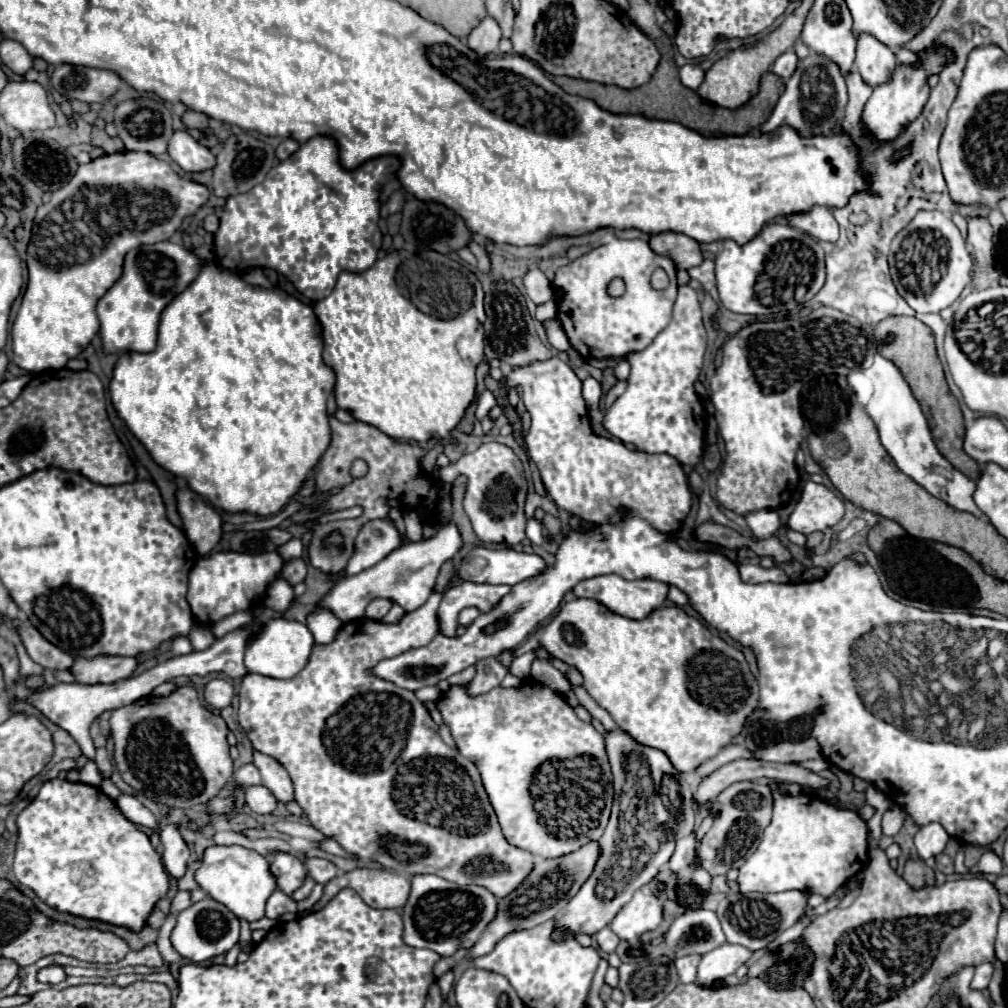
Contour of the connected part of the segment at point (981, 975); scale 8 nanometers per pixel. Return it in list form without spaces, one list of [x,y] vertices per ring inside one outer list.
[[[980,963],[980,965],[976,967],[976,975],[974,975],[974,979],[972,979],[974,989],[986,989],[988,983],[990,983],[992,973],[994,973],[994,965],[992,965],[992,963]]]

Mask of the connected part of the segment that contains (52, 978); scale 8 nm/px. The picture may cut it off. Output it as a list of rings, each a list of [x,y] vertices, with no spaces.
[[[54,965],[54,967],[44,967],[44,969],[38,973],[38,979],[40,979],[42,983],[56,985],[56,983],[60,983],[60,981],[66,979],[66,973],[64,973],[64,969],[58,967],[58,965]]]

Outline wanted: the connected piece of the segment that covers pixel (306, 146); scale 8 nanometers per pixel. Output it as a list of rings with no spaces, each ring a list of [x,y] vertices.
[[[318,135],[308,139],[286,161],[272,167],[262,183],[258,183],[248,193],[234,195],[226,201],[224,213],[220,217],[220,229],[214,235],[216,257],[220,265],[226,269],[272,267],[286,275],[308,299],[320,301],[328,297],[344,269],[364,271],[374,265],[382,243],[382,233],[378,229],[380,191],[388,177],[398,169],[400,159],[396,155],[376,157],[356,169],[344,169],[338,157],[338,145],[332,137]]]

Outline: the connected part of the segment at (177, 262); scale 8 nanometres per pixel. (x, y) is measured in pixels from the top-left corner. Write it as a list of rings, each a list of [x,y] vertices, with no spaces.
[[[170,241],[140,245],[128,251],[124,257],[120,279],[106,291],[96,307],[104,349],[110,353],[154,351],[162,309],[192,283],[204,263],[208,261],[198,259],[182,245],[174,245]]]

